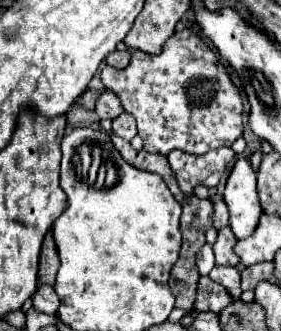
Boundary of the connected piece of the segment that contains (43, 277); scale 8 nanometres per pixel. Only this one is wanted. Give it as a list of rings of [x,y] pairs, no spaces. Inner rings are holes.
[[[49,231],[45,235],[43,241],[43,249],[41,249],[41,261],[39,261],[39,283],[49,283],[53,285],[55,277],[57,277],[57,269],[61,267],[59,263],[61,259],[57,257],[57,247],[53,241],[53,233]]]

